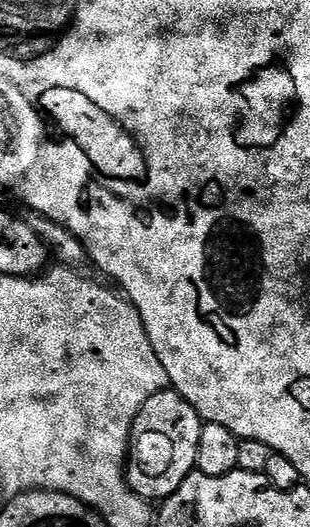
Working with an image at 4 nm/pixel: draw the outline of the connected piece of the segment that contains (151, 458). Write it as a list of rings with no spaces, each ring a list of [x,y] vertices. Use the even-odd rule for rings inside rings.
[[[173,389],[149,396],[131,429],[131,448],[127,455],[127,485],[134,494],[148,500],[168,498],[181,484],[196,473],[197,444],[205,423],[199,413]]]

